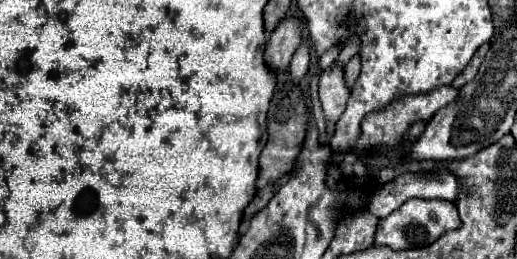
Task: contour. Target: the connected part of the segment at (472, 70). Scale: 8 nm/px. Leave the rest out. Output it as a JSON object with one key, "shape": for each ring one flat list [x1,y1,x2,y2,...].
{"shape":[[484,43,484,45,480,45,480,49,476,51,476,57,472,57,472,61,464,67,464,71,456,77,456,81,452,81,452,87,462,87,462,85,466,85,468,81,472,81,474,77,476,77,476,73,478,73,478,67,480,67,480,63,482,63,482,59,484,59,484,55,486,55,486,51,488,51,488,47,490,47,490,43]]}

